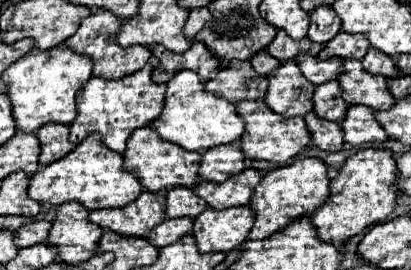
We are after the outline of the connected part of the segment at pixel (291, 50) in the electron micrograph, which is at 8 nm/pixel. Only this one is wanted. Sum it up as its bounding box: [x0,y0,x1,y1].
[267,32,321,62]

